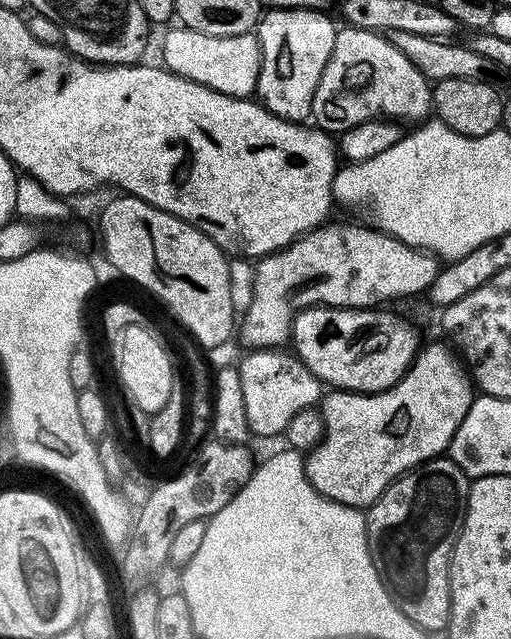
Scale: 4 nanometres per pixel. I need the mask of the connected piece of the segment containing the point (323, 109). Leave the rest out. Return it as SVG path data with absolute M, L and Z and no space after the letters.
M341 26L334 37L334 53L322 69L322 81L314 89L311 118L319 130L329 133L348 131L367 119L424 121L432 111L430 81L383 34Z

